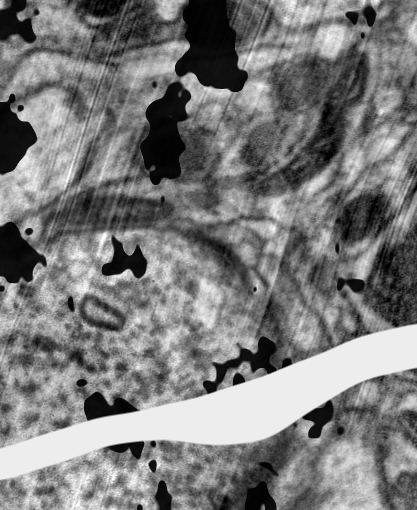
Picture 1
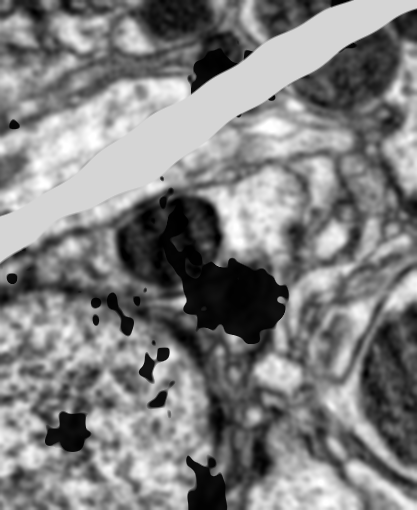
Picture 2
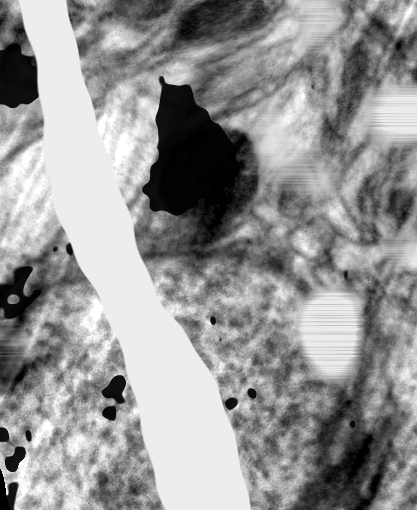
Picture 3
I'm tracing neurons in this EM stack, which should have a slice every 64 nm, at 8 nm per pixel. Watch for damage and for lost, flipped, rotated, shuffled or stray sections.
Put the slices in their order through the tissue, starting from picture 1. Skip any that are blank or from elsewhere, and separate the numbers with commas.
1, 3, 2

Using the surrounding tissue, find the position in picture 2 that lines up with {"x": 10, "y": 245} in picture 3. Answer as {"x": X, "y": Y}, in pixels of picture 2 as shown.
{"x": 1, "y": 198}

